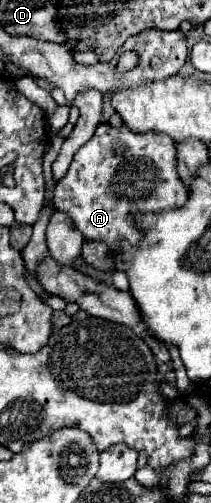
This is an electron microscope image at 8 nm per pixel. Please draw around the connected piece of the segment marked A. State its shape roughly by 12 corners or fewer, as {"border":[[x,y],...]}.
{"border":[[98,124],[56,184],[86,240],[186,202],[166,134]]}

